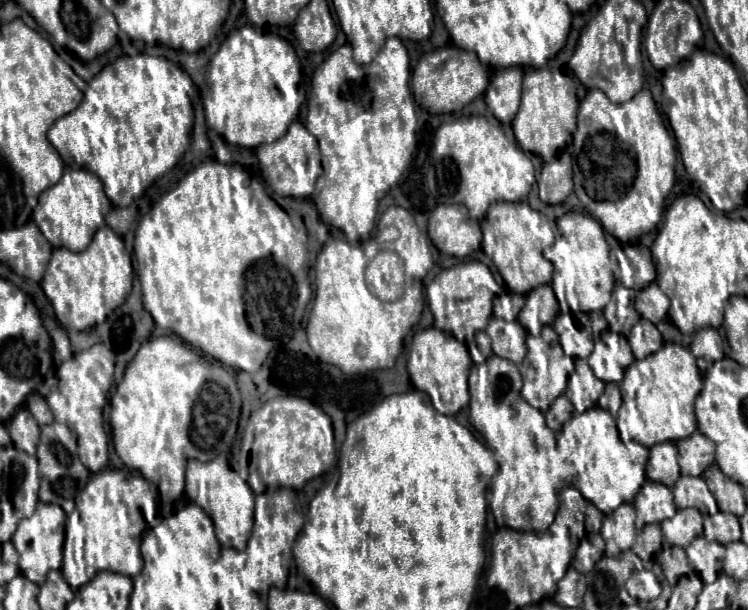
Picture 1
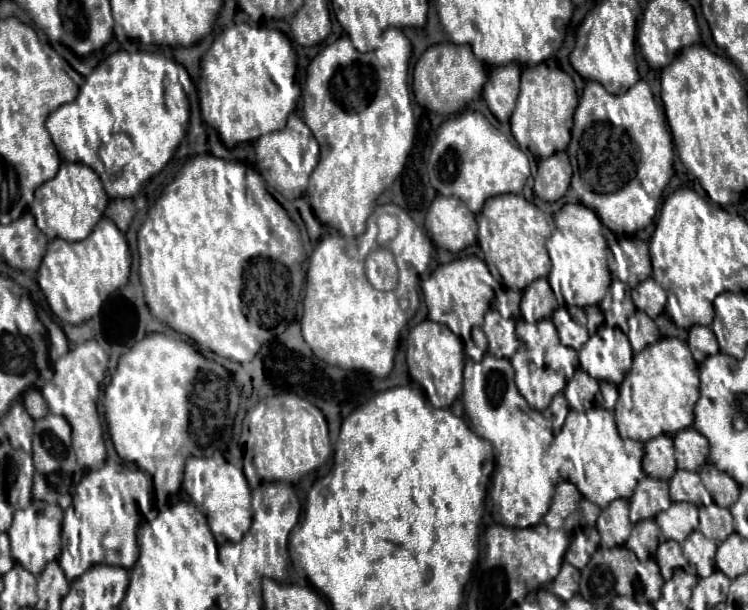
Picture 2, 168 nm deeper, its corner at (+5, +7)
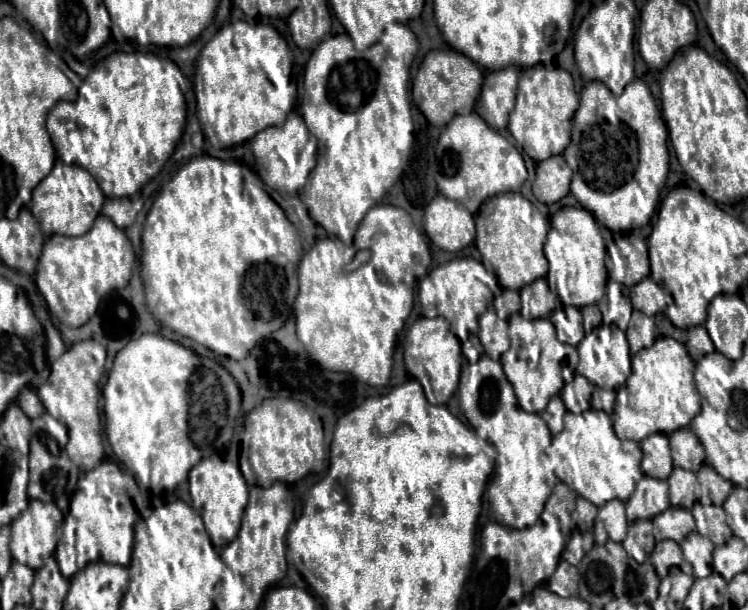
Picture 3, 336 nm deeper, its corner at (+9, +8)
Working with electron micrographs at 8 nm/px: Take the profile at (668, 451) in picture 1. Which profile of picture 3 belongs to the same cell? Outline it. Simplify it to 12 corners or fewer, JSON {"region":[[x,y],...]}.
{"region":[[667,436],[641,442],[643,472],[665,480],[673,470]]}

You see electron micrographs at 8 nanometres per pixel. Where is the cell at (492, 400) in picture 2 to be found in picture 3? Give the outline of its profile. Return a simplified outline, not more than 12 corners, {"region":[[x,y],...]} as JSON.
{"region":[[489,356],[459,406],[497,466],[495,520],[533,526],[565,478],[555,436]]}

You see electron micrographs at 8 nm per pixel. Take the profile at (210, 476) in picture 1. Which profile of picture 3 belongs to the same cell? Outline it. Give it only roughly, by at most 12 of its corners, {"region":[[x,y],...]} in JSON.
{"region":[[217,454],[188,477],[192,507],[221,550],[235,540],[249,488]]}

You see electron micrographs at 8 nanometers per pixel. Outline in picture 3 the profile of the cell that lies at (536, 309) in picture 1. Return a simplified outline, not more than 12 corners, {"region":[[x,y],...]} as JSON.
{"region":[[545,278],[521,288],[521,316],[549,318],[557,294]]}

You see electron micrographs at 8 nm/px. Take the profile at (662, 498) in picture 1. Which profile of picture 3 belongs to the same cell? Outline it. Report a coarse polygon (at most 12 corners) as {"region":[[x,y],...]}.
{"region":[[643,476],[625,502],[627,520],[653,518],[669,504],[665,480]]}

